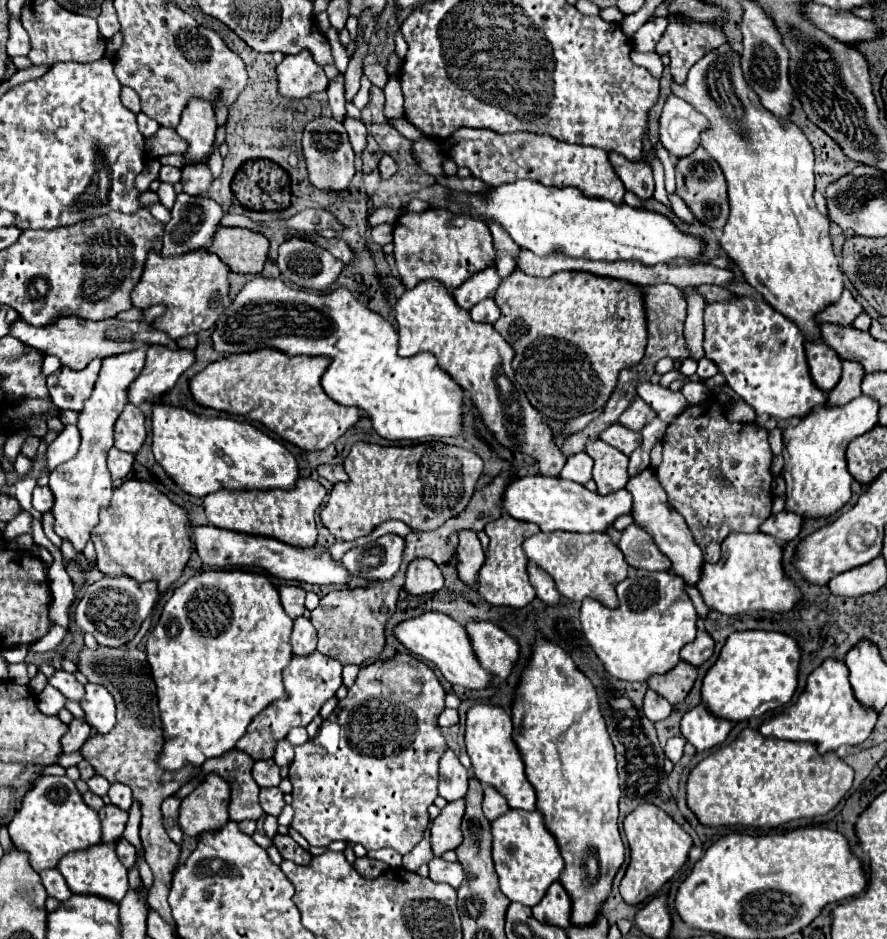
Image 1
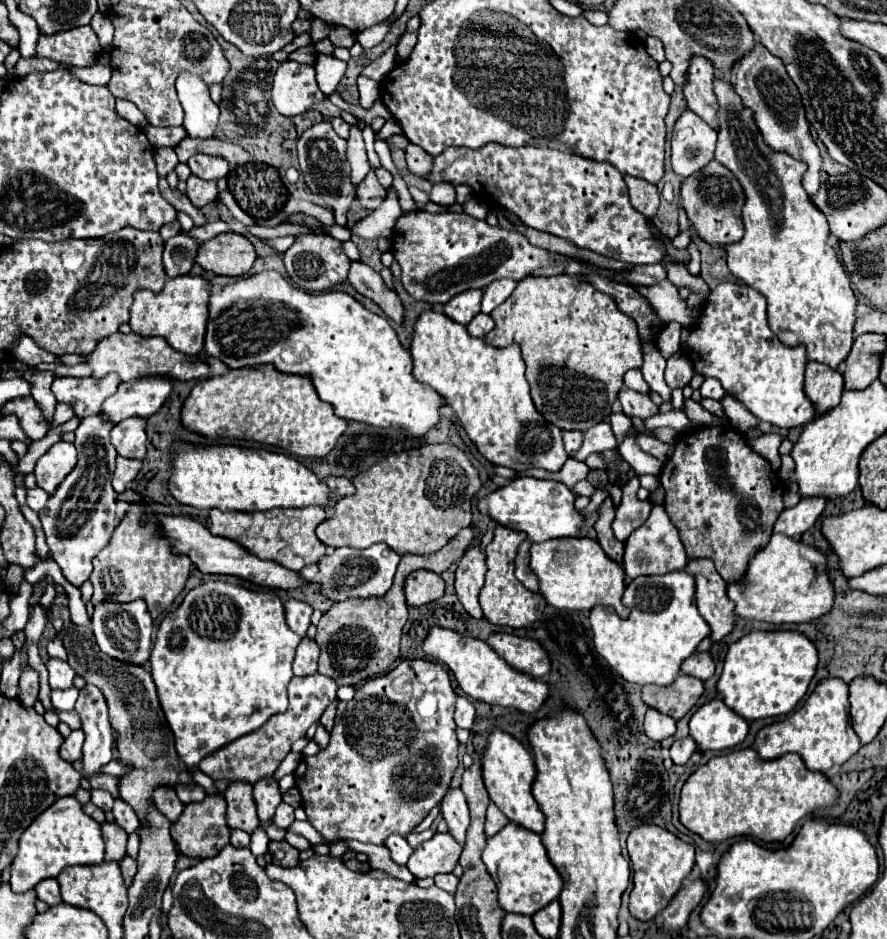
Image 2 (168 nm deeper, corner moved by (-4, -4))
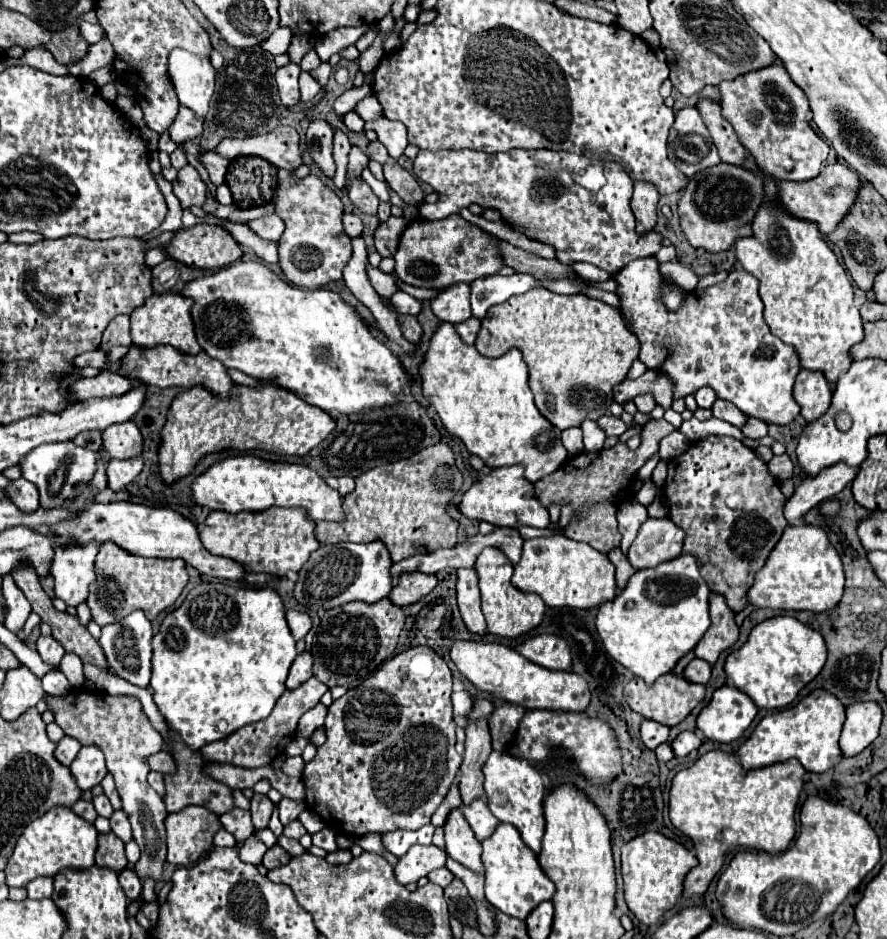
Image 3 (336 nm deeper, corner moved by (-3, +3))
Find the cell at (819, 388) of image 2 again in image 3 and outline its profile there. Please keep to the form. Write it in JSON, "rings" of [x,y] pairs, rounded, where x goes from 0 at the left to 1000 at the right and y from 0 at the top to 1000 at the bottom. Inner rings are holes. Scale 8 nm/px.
{"rings":[[[903,393],[894,412],[894,425],[903,433],[903,444],[914,450],[935,436],[937,412],[928,397]]]}

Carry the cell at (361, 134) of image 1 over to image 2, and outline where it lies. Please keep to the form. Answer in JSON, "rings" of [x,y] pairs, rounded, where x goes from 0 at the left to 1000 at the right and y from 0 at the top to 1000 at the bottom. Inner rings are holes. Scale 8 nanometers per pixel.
{"rings":[[[417,179],[417,183],[413,185],[413,190],[404,196],[401,200],[401,207],[404,207],[404,215],[415,222],[415,224],[424,224],[431,213],[435,211],[435,202],[428,198],[428,194],[424,192],[424,185],[422,185],[422,179]]]}

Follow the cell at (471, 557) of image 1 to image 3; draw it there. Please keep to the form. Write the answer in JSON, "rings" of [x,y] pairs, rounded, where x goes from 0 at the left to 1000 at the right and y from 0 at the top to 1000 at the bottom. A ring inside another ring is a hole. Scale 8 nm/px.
{"rings":[[[517,606],[515,608],[515,642],[517,653],[524,668],[536,676],[547,676],[547,657],[540,644],[540,625],[536,606]]]}

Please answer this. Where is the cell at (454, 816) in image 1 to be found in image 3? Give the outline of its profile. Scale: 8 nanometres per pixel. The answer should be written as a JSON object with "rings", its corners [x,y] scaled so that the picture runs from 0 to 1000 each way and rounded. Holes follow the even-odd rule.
{"rings":[[[466,900],[454,913],[450,913],[445,921],[445,936],[452,942],[470,940],[475,934],[484,932],[488,925],[499,923],[504,917],[504,908],[490,900]]]}

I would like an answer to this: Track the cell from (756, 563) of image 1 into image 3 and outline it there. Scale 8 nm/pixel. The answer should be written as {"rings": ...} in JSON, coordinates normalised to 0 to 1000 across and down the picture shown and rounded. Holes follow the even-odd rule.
{"rings":[[[901,559],[887,561],[869,587],[862,604],[851,612],[851,621],[844,627],[844,642],[851,646],[867,646],[880,651],[935,651],[948,636],[953,625],[953,612],[948,593],[937,580],[932,568],[926,561]]]}

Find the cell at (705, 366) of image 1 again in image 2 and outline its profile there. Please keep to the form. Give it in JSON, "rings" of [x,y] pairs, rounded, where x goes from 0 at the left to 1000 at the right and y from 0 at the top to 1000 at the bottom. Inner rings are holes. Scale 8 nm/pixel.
{"rings":[[[796,403],[794,409],[789,411],[789,420],[791,422],[798,422],[798,424],[805,424],[805,426],[812,426],[812,422],[816,422],[816,413],[812,409],[812,405],[807,403]]]}

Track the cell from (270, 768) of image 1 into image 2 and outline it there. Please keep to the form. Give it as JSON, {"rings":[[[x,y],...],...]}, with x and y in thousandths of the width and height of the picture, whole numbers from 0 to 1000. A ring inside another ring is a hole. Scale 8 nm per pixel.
{"rings":[[[298,829],[286,835],[286,852],[291,858],[291,869],[295,875],[307,873],[311,858],[318,854],[318,843],[311,829]]]}

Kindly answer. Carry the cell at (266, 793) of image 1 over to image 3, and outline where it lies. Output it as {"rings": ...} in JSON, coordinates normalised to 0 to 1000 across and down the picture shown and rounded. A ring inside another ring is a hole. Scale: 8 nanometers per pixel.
{"rings":[[[317,851],[312,855],[315,862],[315,872],[319,879],[333,874],[337,870],[337,866],[344,862],[344,853],[333,853],[333,851]]]}

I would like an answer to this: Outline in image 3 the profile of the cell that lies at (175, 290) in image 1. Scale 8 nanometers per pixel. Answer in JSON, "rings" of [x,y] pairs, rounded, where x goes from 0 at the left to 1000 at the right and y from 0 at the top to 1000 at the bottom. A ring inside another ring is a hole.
{"rings":[[[184,312],[184,314],[172,314],[163,321],[161,327],[154,327],[148,333],[148,363],[152,370],[177,370],[177,367],[193,367],[204,376],[211,378],[222,378],[224,365],[220,361],[218,353],[218,342],[213,335],[215,329],[213,316],[206,316],[204,312]]]}

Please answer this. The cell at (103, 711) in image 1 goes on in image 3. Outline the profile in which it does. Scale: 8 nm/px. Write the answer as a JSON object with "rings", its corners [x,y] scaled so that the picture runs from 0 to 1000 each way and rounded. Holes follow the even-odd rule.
{"rings":[[[107,793],[91,796],[89,804],[85,806],[85,810],[80,813],[78,819],[80,819],[80,825],[91,842],[103,842],[121,825],[118,806]]]}

